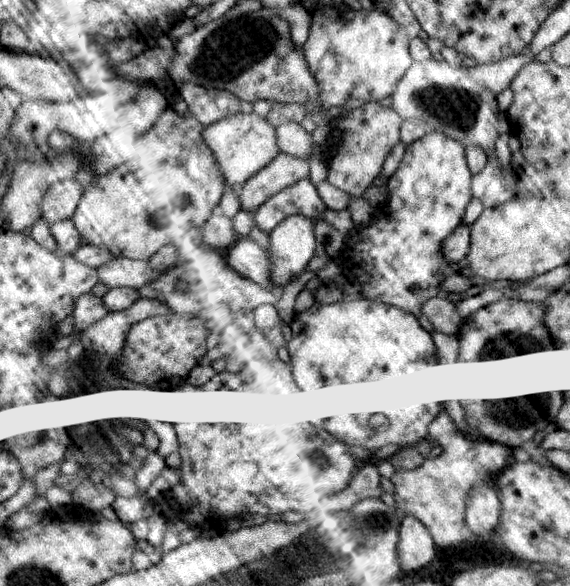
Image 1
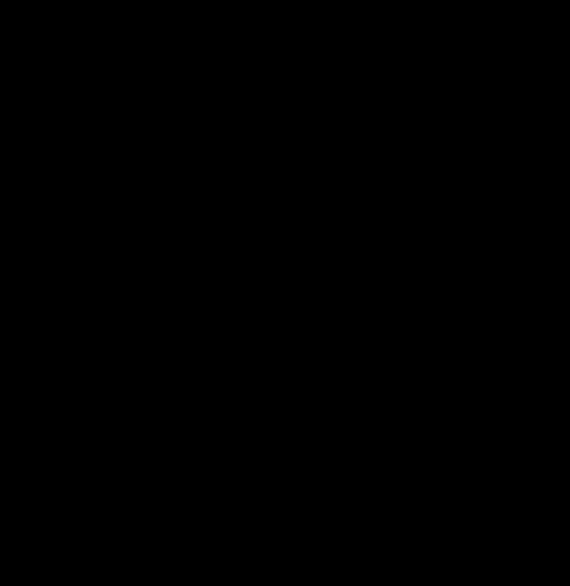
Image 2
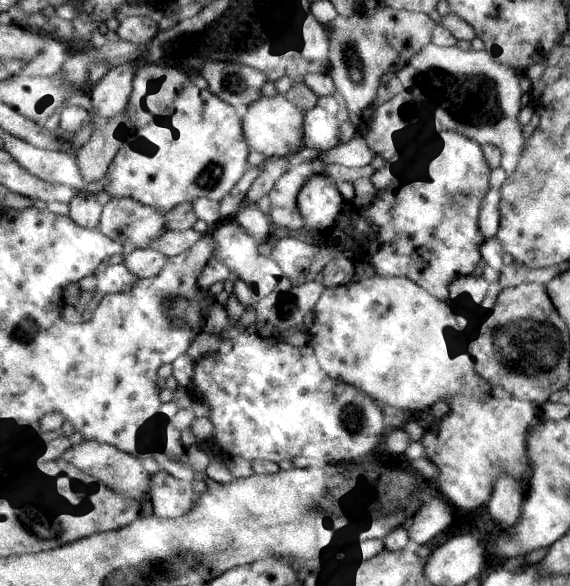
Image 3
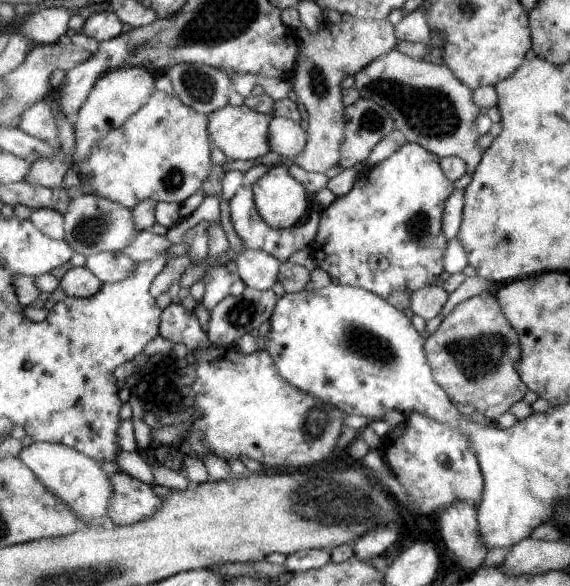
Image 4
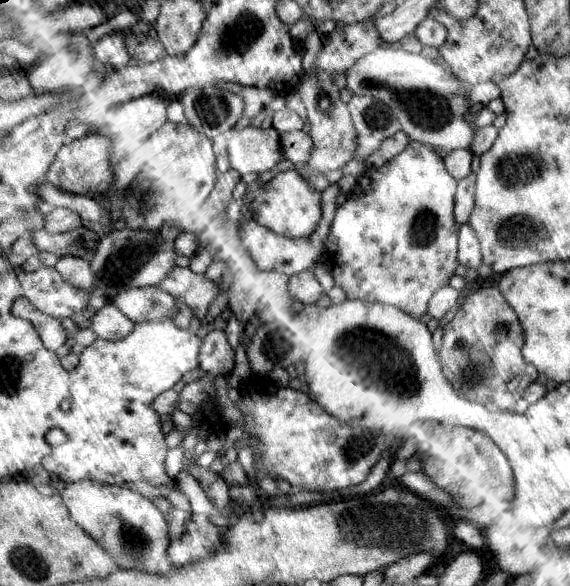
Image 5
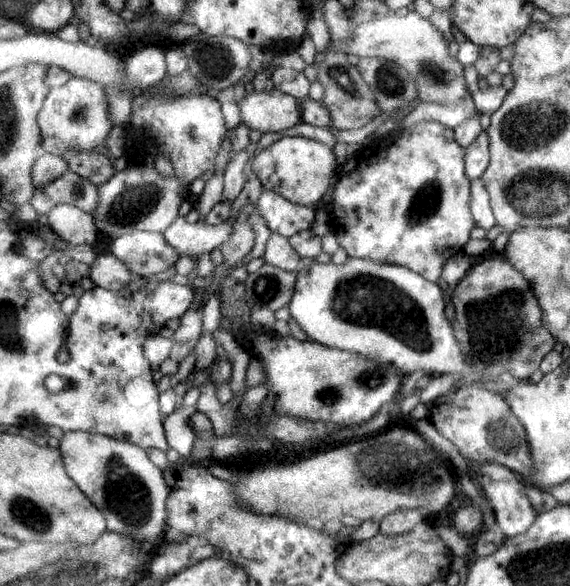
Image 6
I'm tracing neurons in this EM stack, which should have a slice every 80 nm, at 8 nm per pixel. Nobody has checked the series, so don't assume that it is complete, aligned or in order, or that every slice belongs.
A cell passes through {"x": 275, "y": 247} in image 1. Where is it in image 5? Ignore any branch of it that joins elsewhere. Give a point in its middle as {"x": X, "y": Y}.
{"x": 287, "y": 202}

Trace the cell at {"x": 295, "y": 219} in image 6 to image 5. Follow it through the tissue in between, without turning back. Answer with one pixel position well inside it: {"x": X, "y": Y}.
{"x": 271, "y": 251}

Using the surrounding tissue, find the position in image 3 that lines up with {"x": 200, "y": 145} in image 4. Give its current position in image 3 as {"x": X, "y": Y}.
{"x": 241, "y": 141}

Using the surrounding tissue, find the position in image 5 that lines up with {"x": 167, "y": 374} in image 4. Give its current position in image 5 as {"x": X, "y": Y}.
{"x": 208, "y": 404}

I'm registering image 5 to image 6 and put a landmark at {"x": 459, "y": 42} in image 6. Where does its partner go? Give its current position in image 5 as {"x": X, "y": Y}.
{"x": 452, "y": 79}

